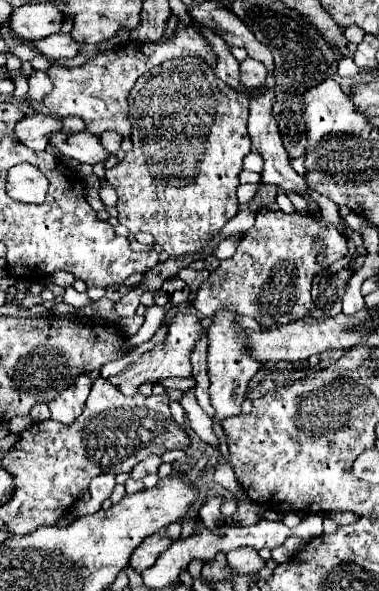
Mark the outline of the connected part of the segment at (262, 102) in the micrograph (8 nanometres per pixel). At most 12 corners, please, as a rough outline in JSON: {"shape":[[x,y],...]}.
{"shape":[[275,89],[249,93],[249,137],[265,159],[263,183],[305,191],[287,159],[277,119]]}

